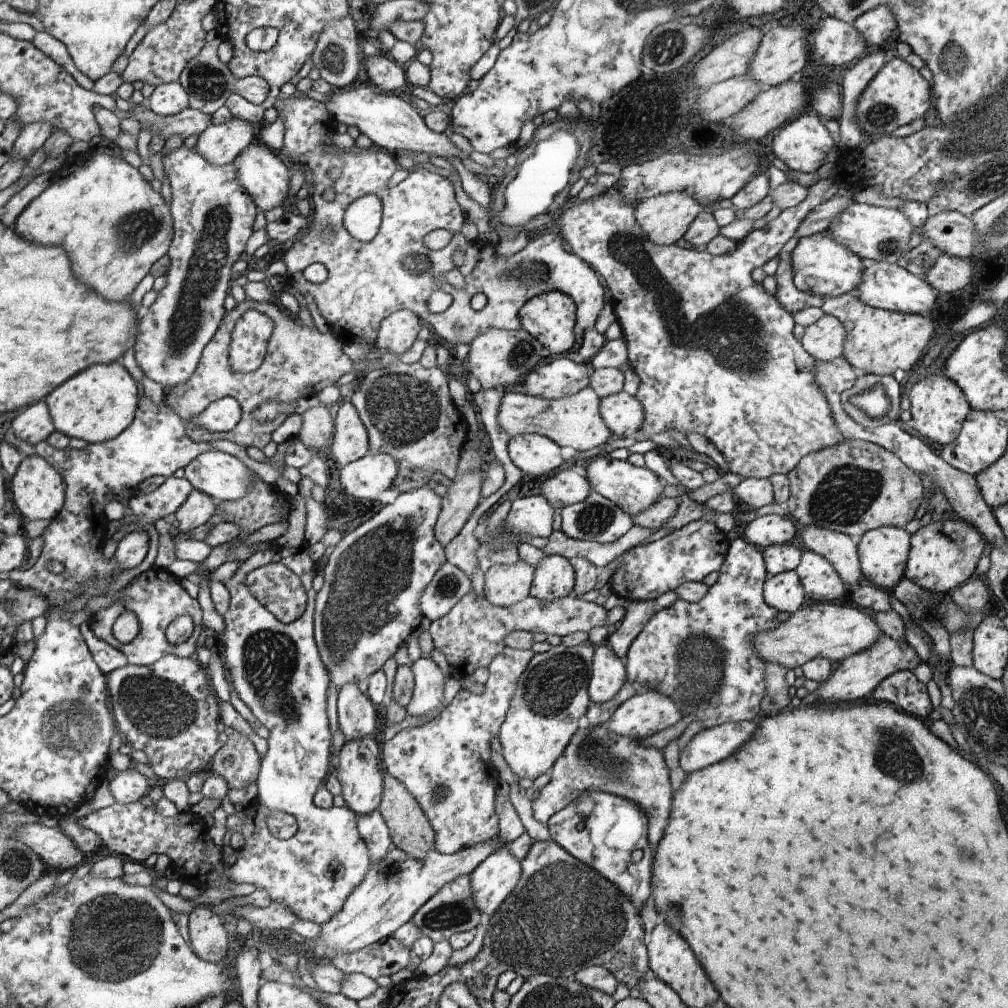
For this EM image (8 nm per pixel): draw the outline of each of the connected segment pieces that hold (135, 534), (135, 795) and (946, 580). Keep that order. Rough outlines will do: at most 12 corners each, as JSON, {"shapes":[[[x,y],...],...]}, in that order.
{"shapes":[[[128,528],[114,557],[120,570],[139,566],[148,552],[148,532]],[[132,767],[109,781],[116,803],[140,801],[150,790],[144,774]],[[962,519],[911,535],[905,578],[949,593],[989,547]]]}

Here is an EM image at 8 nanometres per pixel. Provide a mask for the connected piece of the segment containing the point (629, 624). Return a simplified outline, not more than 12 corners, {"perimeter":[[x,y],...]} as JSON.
{"perimeter":[[655,599],[632,601],[607,645],[624,662],[657,610]]}

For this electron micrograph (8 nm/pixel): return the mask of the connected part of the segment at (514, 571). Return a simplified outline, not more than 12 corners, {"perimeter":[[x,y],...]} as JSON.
{"perimeter":[[494,564],[484,595],[494,606],[512,606],[531,595],[535,568]]}

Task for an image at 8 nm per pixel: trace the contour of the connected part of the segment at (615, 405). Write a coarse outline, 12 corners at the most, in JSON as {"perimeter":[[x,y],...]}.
{"perimeter":[[625,391],[606,396],[600,415],[615,438],[638,436],[643,404]]}

